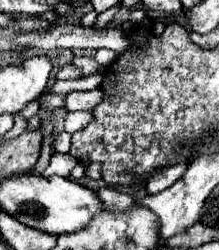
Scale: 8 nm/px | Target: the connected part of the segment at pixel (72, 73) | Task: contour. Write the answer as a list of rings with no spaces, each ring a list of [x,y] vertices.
[[[67,64],[57,74],[57,80],[78,80],[86,77],[84,73],[74,66],[73,64]]]

